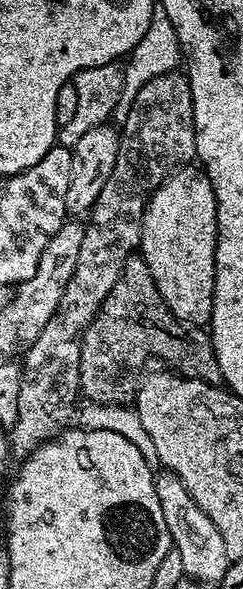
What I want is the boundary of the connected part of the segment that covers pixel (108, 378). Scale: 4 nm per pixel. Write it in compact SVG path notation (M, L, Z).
M133 254L122 270L114 290L102 302L100 312L90 322L80 351L80 391L93 404L133 403L138 377L151 356L165 360L169 369L189 380L220 384L220 367L212 337L203 327L184 324L166 306L143 256Z

